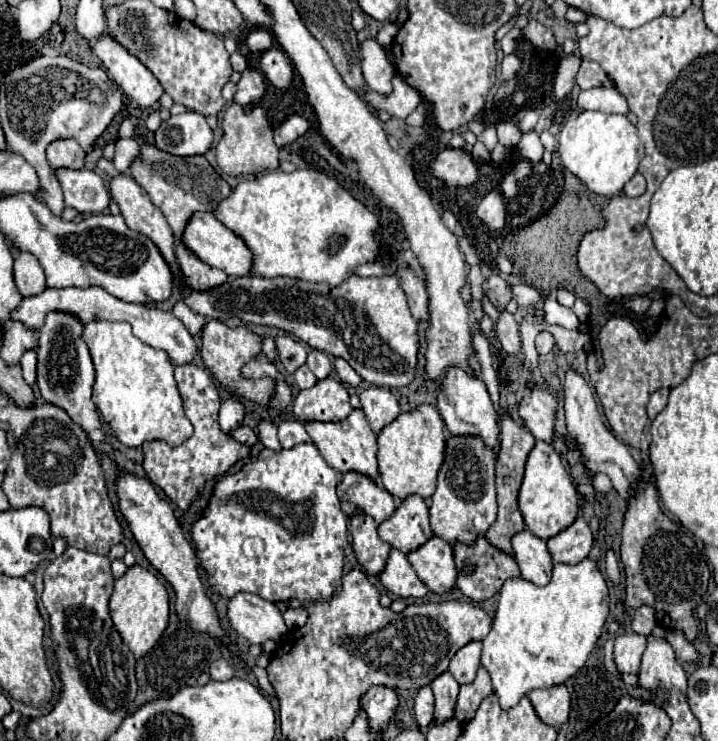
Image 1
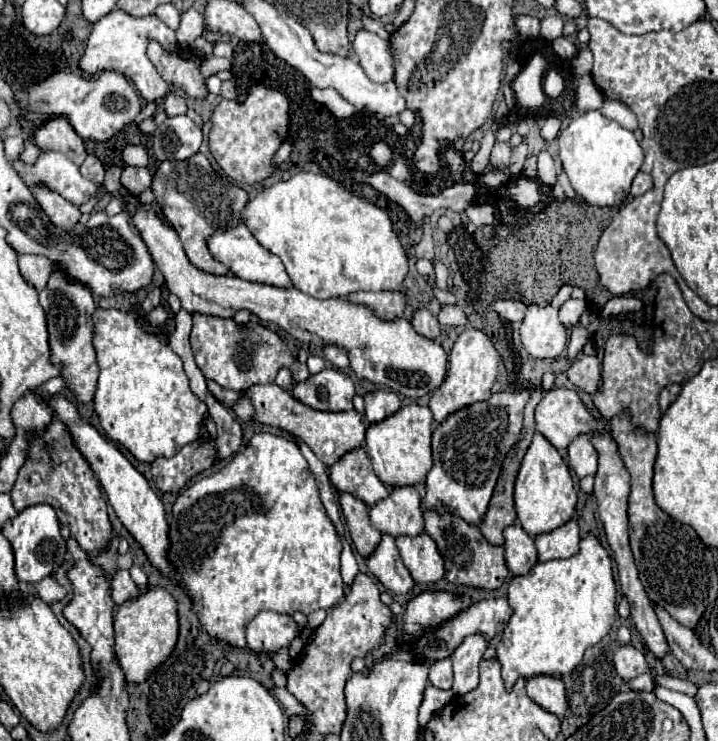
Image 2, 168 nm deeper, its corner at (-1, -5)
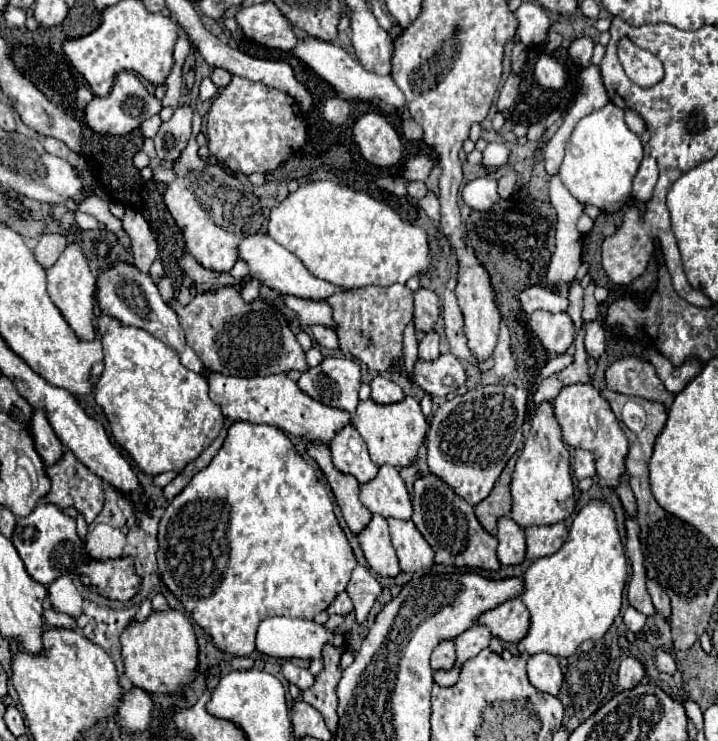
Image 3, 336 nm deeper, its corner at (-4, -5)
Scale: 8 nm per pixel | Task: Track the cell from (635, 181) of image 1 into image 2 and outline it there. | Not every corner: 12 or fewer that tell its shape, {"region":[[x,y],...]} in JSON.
{"region":[[639,172],[633,180],[631,196],[641,196],[653,188],[651,176]]}

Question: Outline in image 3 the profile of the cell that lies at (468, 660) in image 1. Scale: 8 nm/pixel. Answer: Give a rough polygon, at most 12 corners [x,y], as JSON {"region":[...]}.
{"region":[[474,624],[454,638],[462,666],[490,644],[490,630]]}

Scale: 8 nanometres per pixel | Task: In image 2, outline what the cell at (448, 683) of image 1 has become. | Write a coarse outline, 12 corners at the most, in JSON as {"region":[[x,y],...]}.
{"region":[[439,660],[429,668],[435,688],[451,690],[451,660]]}

